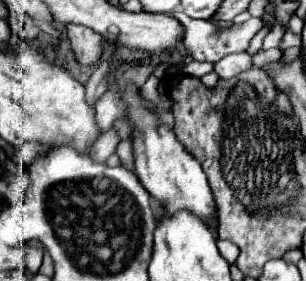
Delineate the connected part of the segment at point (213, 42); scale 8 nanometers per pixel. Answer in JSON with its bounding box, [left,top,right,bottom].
[184,18,264,62]

